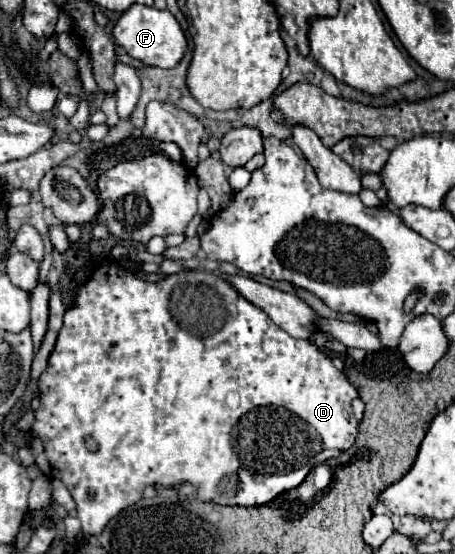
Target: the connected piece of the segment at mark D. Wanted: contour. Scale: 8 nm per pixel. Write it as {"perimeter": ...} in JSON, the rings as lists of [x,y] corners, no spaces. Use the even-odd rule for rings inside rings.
{"perimeter":[[[115,261],[103,263],[93,277],[77,291],[75,305],[65,313],[63,327],[59,331],[55,349],[49,357],[47,369],[39,377],[41,407],[35,411],[33,441],[31,449],[37,459],[37,467],[47,475],[61,479],[71,491],[77,503],[77,517],[81,521],[83,533],[97,535],[103,531],[109,519],[119,511],[133,505],[137,495],[143,493],[147,485],[173,487],[175,483],[191,483],[195,487],[195,499],[203,503],[217,505],[239,505],[239,507],[259,507],[273,501],[277,495],[299,487],[311,473],[315,463],[325,463],[347,451],[357,439],[357,421],[353,417],[351,403],[359,397],[351,381],[333,365],[333,361],[317,349],[311,341],[293,339],[289,333],[279,329],[265,311],[247,301],[239,291],[221,275],[207,271],[181,271],[169,275],[157,283],[147,283],[135,275],[119,269]],[[231,431],[239,431],[239,455],[231,445]],[[85,437],[93,437],[99,443],[97,453],[89,453],[85,447]]]}

